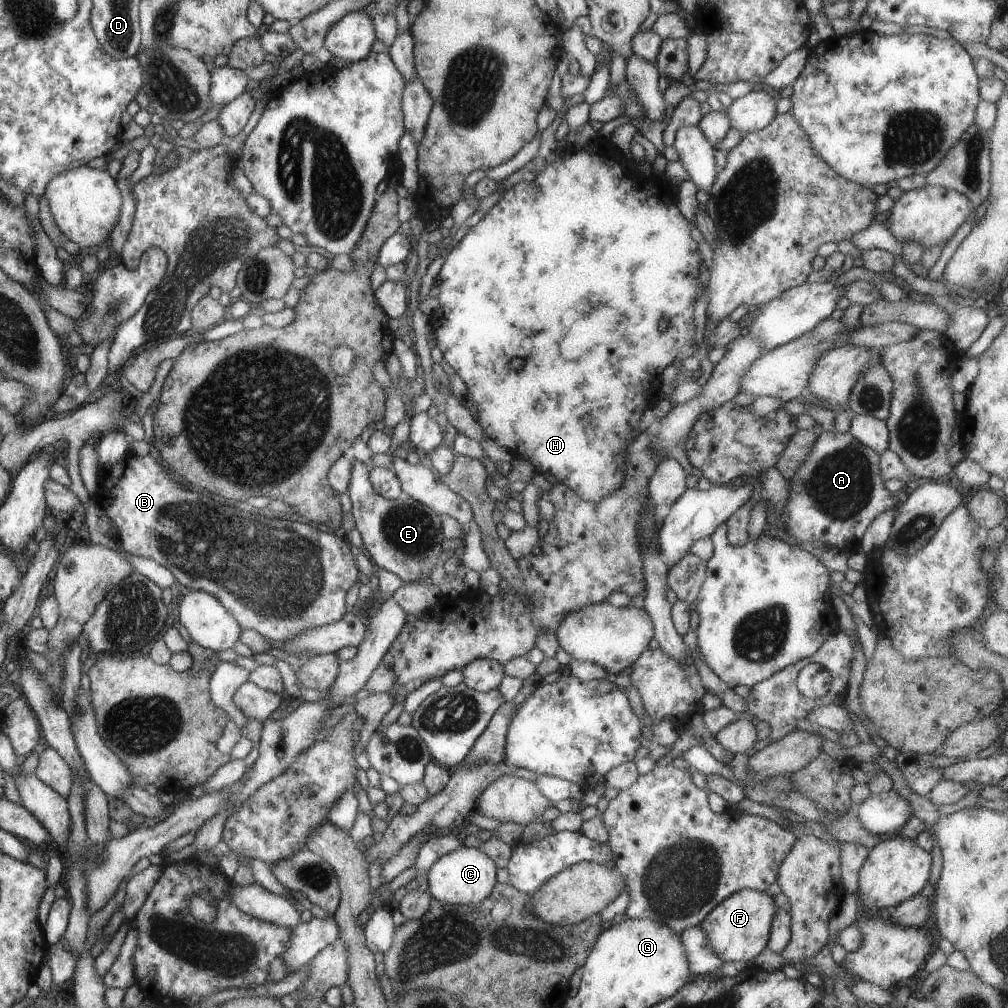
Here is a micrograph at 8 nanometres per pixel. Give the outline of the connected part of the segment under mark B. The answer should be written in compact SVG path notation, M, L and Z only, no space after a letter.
M127 455L118 466L112 466L109 474L99 477L100 488L94 497L104 514L114 520L112 524L118 526L122 548L128 554L154 560L168 568L176 581L190 591L215 595L244 629L256 630L264 638L281 644L316 626L343 621L346 617L346 594L362 572L356 568L348 542L336 534L326 534L312 524L284 518L270 520L232 506L222 506L208 494L182 486L150 455Z

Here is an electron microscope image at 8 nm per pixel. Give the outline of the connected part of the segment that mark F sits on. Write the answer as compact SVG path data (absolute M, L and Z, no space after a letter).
M740 890L720 902L702 920L700 928L704 930L705 938L708 938L708 946L722 962L746 962L754 959L767 947L776 908L773 896L766 891Z

